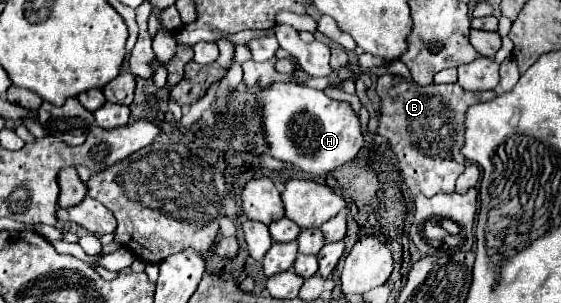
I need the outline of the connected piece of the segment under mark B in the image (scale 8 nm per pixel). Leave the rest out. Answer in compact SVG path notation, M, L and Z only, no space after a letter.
M384 74L376 82L382 106L376 134L390 142L390 148L400 164L400 174L414 194L420 192L424 196L434 196L440 192L454 192L456 178L466 166L466 160L460 154L464 142L464 112L472 104L492 100L496 92L466 92L458 84L418 86L406 80L394 84L394 78L398 76Z

